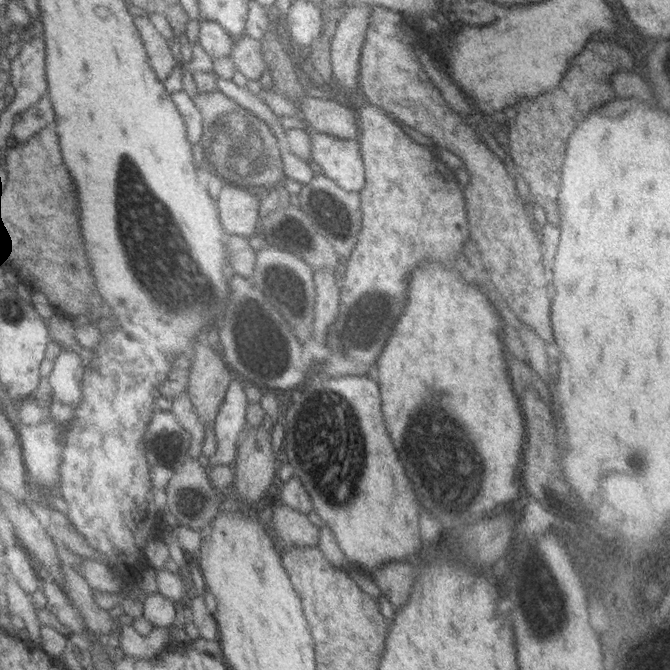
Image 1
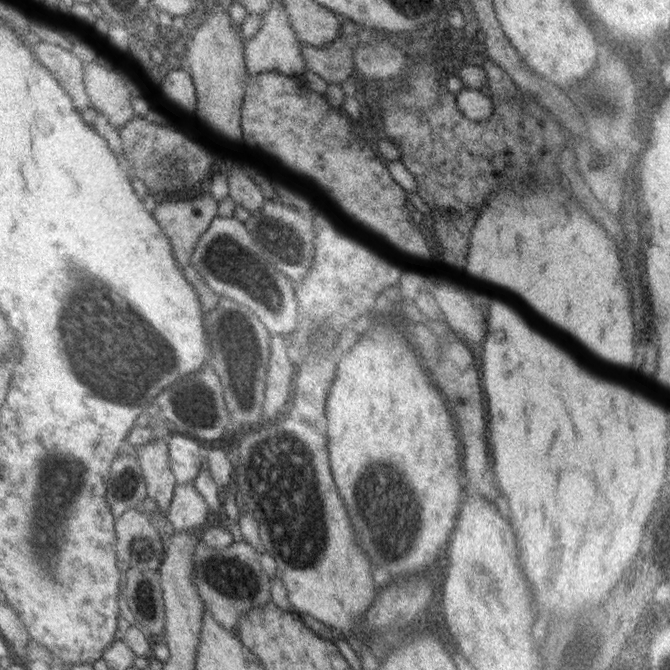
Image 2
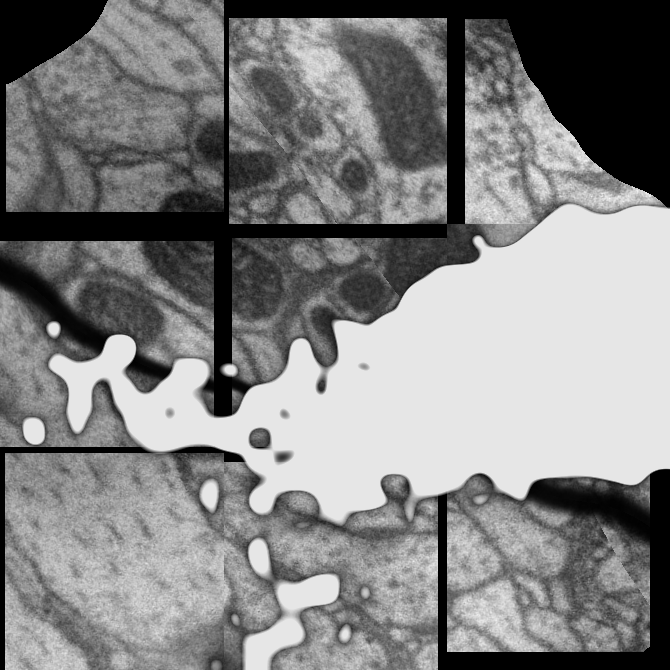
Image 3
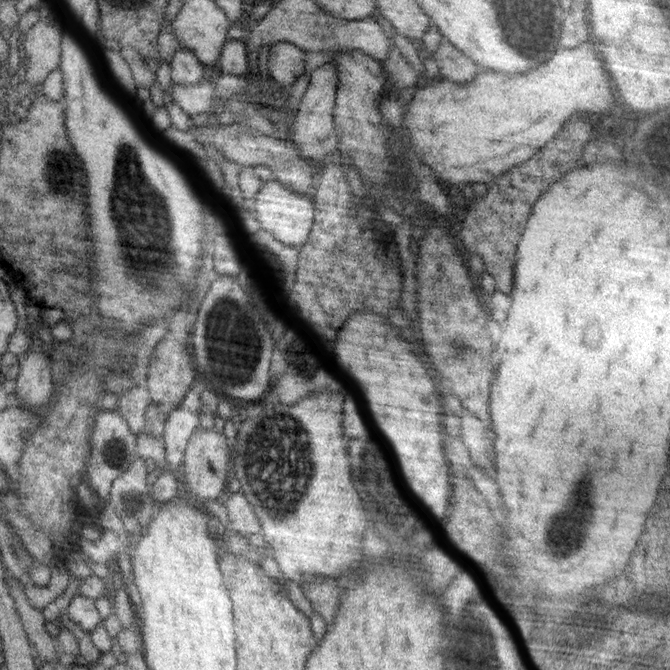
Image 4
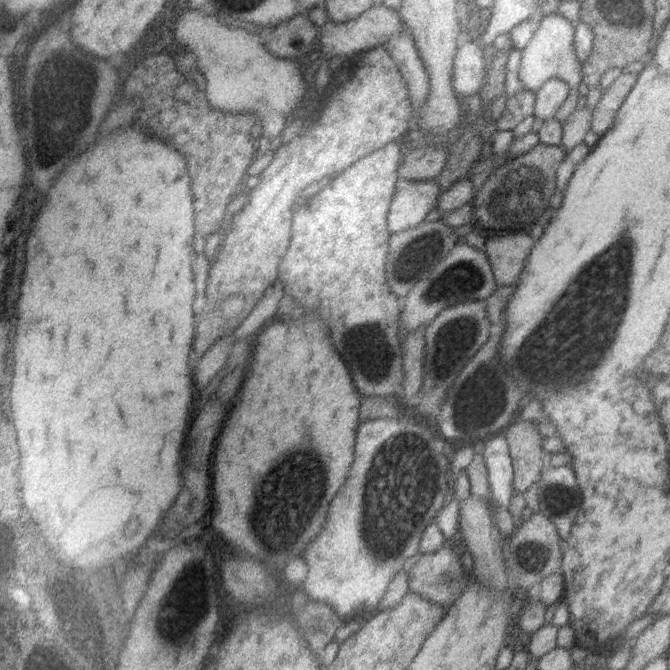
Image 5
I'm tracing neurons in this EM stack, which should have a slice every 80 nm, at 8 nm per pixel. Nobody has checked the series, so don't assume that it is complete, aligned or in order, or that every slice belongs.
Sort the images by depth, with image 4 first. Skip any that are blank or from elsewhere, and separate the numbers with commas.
4, 1, 5, 2, 3

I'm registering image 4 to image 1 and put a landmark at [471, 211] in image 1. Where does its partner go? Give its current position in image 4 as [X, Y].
[413, 280]

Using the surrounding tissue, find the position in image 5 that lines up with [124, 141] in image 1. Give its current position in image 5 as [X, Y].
[633, 201]

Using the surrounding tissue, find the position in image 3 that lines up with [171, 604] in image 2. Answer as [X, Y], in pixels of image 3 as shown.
[252, 95]

